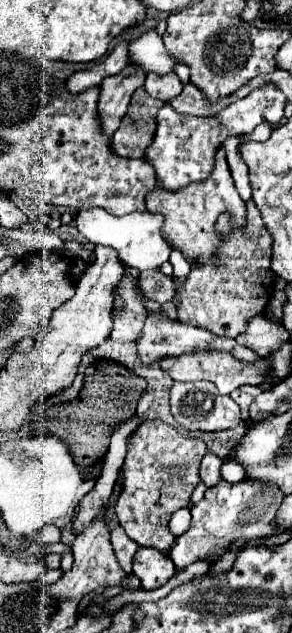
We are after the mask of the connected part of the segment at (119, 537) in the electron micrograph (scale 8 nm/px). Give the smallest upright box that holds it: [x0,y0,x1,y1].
[110,527,138,573]

